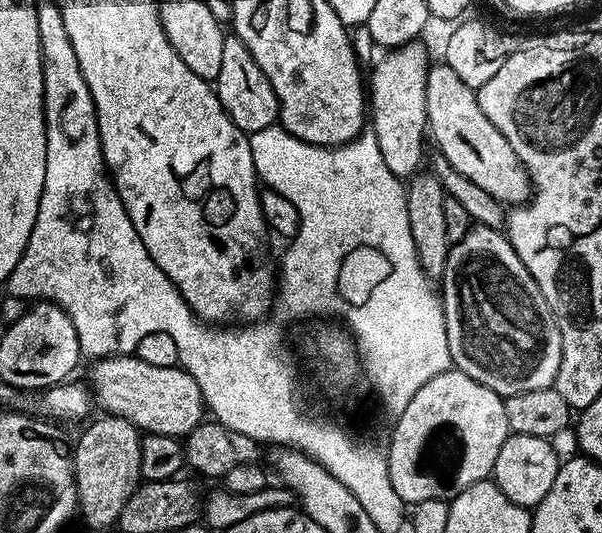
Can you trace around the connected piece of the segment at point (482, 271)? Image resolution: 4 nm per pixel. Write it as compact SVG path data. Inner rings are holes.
M476 224L448 250L442 277L446 338L453 365L505 398L555 385L562 338L542 290L501 229Z

